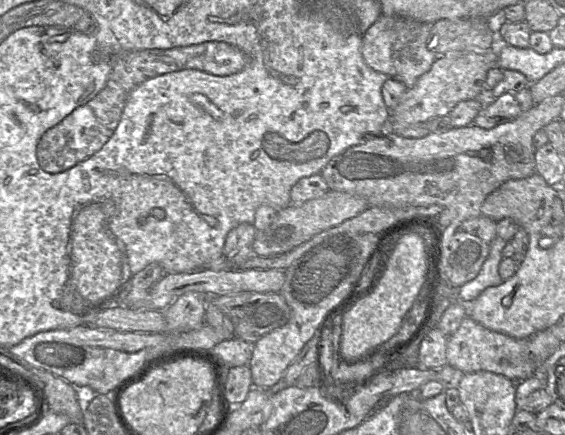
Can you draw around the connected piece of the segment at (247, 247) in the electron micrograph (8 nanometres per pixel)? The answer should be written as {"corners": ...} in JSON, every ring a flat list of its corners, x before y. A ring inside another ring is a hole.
{"corners":[[241,223,234,227,226,236,223,256,232,269,241,269,244,262,257,256,253,250,256,229,252,223]]}

